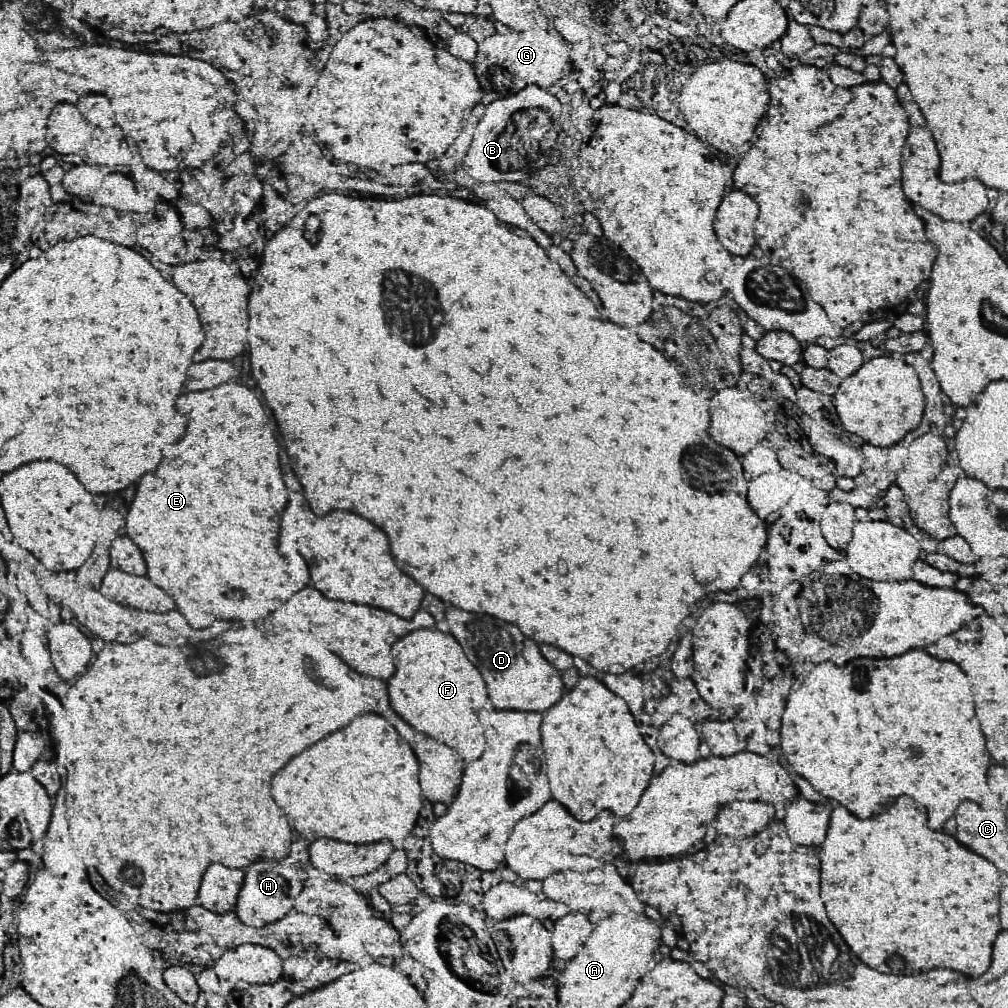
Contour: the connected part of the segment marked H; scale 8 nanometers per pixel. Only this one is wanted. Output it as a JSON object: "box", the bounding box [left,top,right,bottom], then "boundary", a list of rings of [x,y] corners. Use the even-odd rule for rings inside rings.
{"box":[235,859,303,927],"boundary":[[[269,859],[253,861],[245,869],[243,887],[241,887],[235,911],[237,911],[239,919],[249,927],[269,925],[293,909],[293,901],[295,901],[293,895],[297,897],[301,891],[303,891],[303,885],[301,885],[295,869],[291,869],[283,863],[277,863],[277,861],[269,861]]]}

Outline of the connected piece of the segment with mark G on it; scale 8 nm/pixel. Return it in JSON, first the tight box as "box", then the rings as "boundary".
{"box":[473,29,569,105],"boundary":[[[531,29],[527,33],[509,31],[507,35],[495,33],[479,43],[479,59],[473,69],[481,83],[479,103],[489,105],[501,95],[519,91],[525,85],[537,85],[539,89],[547,91],[567,75],[569,57],[563,43],[555,41],[549,33],[543,33],[539,29]]]}

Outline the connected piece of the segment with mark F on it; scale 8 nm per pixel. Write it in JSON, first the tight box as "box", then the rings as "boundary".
{"box":[387,627,489,763],"boundary":[[[441,627],[419,629],[397,639],[391,655],[397,667],[387,683],[391,707],[417,731],[451,747],[465,763],[479,759],[485,749],[485,737],[477,711],[489,701],[489,695],[485,681],[467,661],[457,639]]]}

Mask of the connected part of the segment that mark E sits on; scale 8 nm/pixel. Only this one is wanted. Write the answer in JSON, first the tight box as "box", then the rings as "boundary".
{"box":[126,383,311,629],"boundary":[[[225,383],[225,385],[215,387],[215,389],[185,393],[185,395],[179,397],[177,409],[189,419],[187,421],[187,435],[181,441],[165,447],[161,465],[155,471],[145,473],[141,477],[135,501],[133,501],[133,505],[130,506],[127,513],[126,534],[139,545],[139,549],[141,549],[145,561],[147,561],[147,567],[149,567],[149,579],[175,599],[177,609],[185,615],[185,619],[195,629],[207,627],[213,619],[233,619],[233,621],[259,619],[265,613],[275,611],[277,607],[281,607],[291,595],[295,595],[297,591],[301,591],[305,585],[311,583],[305,559],[293,549],[279,551],[281,515],[283,515],[283,511],[287,507],[287,501],[289,501],[289,491],[287,491],[285,481],[279,473],[279,453],[281,453],[279,443],[277,443],[274,432],[268,425],[267,415],[263,411],[259,399],[247,387],[241,387],[237,383]]]}

